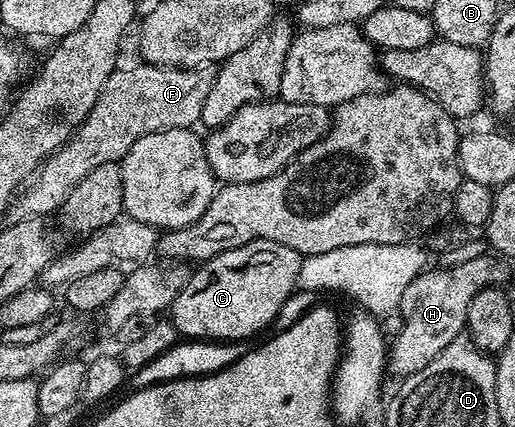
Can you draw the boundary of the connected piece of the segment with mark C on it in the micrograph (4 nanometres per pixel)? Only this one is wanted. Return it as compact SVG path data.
M255 240L250 242L246 246L238 246L234 250L226 250L222 254L218 254L214 258L203 261L199 265L200 268L189 275L186 286L182 286L182 290L178 294L178 298L174 298L172 307L170 309L170 319L172 325L176 327L177 333L181 337L191 338L193 340L203 340L203 341L247 341L250 336L254 335L255 332L260 332L280 311L284 308L284 303L292 296L292 291L297 291L298 288L298 274L300 273L300 261L302 257L298 250L290 250L290 246L282 246L282 242L266 242L265 240Z

